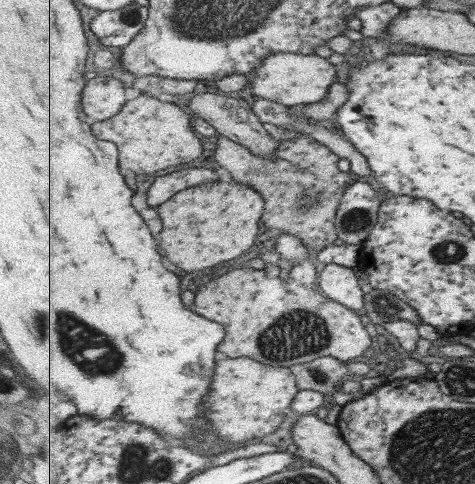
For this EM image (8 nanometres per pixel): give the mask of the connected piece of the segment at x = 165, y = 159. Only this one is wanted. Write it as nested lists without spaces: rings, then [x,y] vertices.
[[[141,94],[139,97],[127,101],[123,112],[119,116],[115,116],[115,120],[93,123],[92,128],[95,129],[95,134],[101,140],[111,140],[111,142],[119,144],[121,168],[143,175],[159,172],[159,170],[169,168],[169,166],[187,164],[187,162],[191,162],[191,160],[195,160],[195,158],[199,158],[203,154],[203,142],[195,136],[194,127],[191,128],[191,125],[189,114],[186,114],[185,110],[182,110],[179,106],[176,106],[174,103],[161,102],[157,97]]]

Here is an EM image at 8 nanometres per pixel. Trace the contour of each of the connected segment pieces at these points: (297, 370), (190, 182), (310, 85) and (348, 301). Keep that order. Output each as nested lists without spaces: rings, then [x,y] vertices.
[[[321,357],[311,362],[293,365],[290,369],[295,373],[300,390],[315,390],[329,394],[334,398],[333,404],[341,407],[363,396],[341,392],[339,380],[343,383],[351,374],[363,376],[370,370],[369,366],[361,361],[343,362],[335,357]]]
[[[190,167],[187,170],[173,171],[173,174],[162,175],[155,180],[155,184],[148,189],[149,206],[161,206],[177,192],[185,188],[193,188],[197,184],[207,184],[217,181],[219,176],[211,168]]]
[[[275,52],[275,54],[267,56],[267,60],[263,60],[261,66],[253,72],[249,88],[255,97],[284,104],[285,106],[310,105],[326,98],[331,85],[337,82],[337,76],[338,65],[330,64],[327,58],[317,56],[315,53],[307,55],[305,53]]]
[[[335,263],[322,266],[318,288],[327,297],[357,312],[363,312],[367,306],[367,293],[362,289],[356,269]]]

